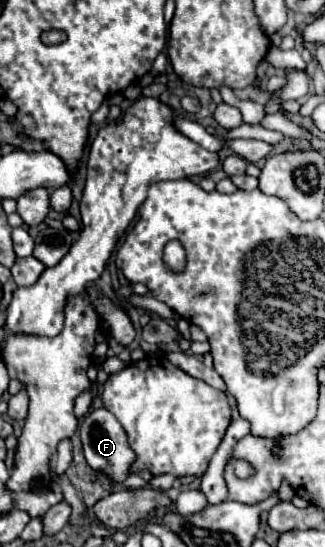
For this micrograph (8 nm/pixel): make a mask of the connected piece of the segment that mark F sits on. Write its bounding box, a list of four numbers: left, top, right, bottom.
[80,408,136,484]

